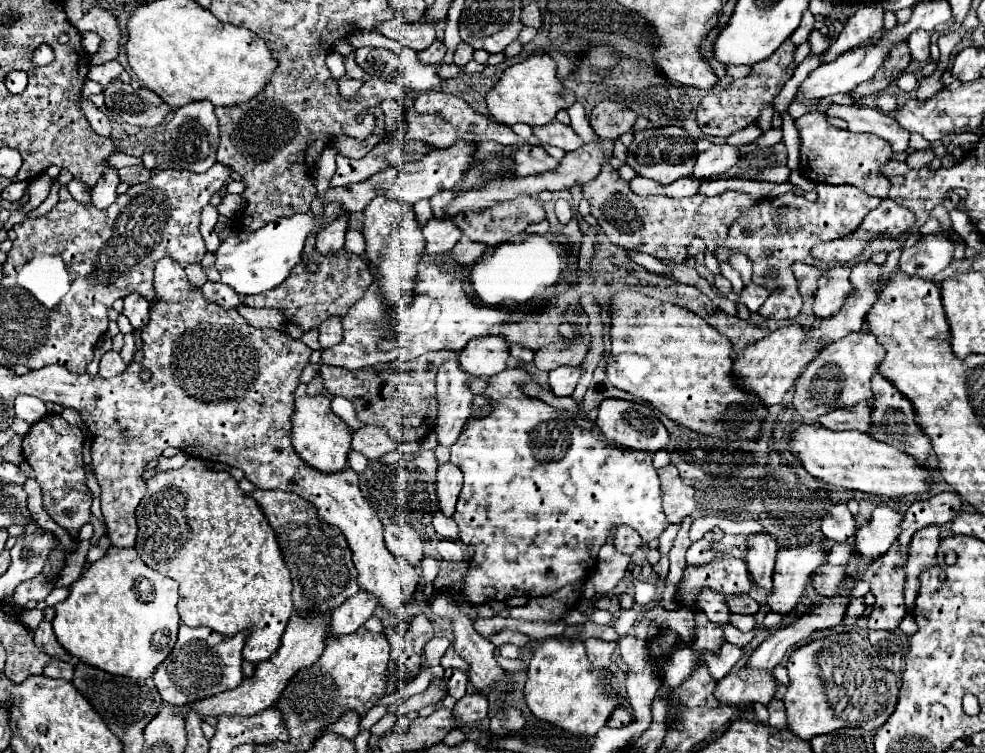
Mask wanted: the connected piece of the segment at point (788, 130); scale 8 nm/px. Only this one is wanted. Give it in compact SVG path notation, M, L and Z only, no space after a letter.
M783 112L783 144L789 152L789 170L799 170L799 132L795 128L795 120Z

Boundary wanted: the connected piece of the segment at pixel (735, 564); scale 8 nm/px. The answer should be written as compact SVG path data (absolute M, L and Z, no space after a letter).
M725 556L703 566L685 566L683 578L677 586L677 600L691 608L701 588L711 588L723 596L747 594L751 590L751 576L743 560Z

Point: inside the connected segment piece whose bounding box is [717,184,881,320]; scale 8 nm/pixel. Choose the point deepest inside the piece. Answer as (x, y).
(791, 225)

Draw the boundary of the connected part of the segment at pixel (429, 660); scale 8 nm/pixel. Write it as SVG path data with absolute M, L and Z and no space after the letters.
M435 636L435 638L425 646L425 650L427 650L427 652L423 654L423 656L425 656L425 660L423 660L423 668L425 668L425 666L427 666L427 668L431 668L431 670L433 670L433 674L435 674L437 678L441 678L441 676L443 676L441 672L437 672L437 668L441 668L439 660L441 660L441 656L445 654L445 650L449 648L449 644L451 644L451 642L449 642L447 638L437 638L437 636Z

